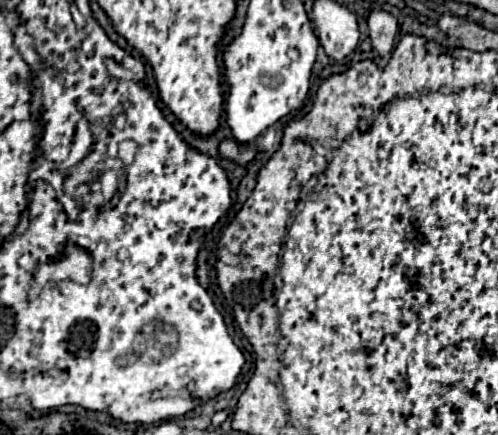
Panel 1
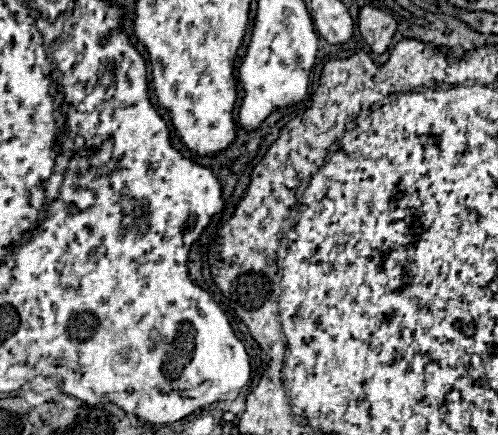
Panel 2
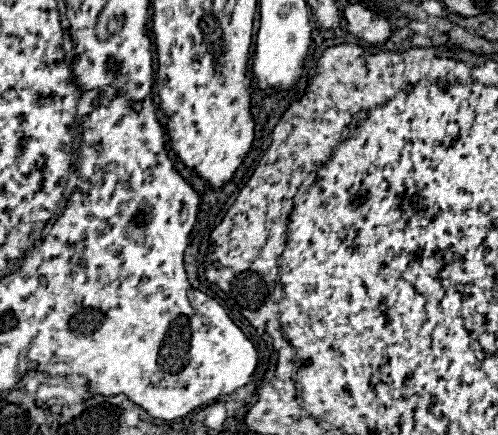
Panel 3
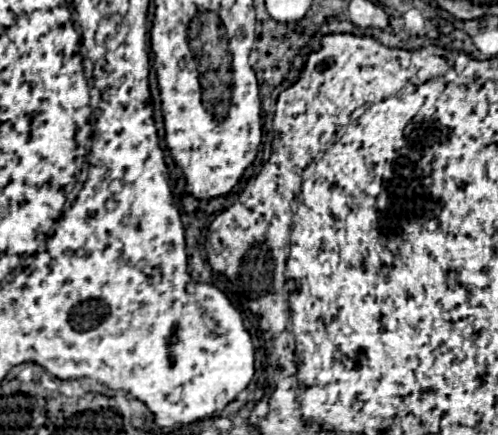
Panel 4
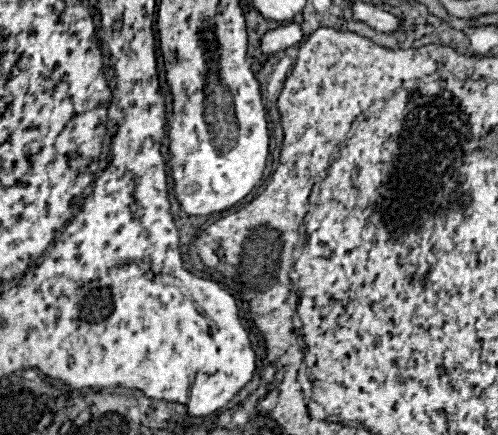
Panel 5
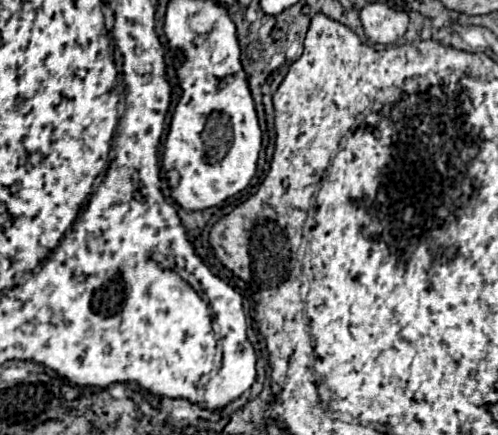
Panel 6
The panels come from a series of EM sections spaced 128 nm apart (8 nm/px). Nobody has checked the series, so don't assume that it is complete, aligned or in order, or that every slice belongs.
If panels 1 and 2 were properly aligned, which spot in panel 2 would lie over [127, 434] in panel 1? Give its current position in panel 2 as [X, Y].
[127, 434]

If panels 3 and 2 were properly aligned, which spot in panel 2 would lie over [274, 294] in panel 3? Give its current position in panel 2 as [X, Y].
[277, 290]

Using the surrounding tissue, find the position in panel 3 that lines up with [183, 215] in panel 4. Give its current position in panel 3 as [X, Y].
[181, 224]

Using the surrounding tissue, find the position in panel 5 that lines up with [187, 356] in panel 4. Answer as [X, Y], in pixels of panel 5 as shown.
[188, 353]

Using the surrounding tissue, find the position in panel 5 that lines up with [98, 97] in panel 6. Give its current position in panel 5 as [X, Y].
[102, 102]

